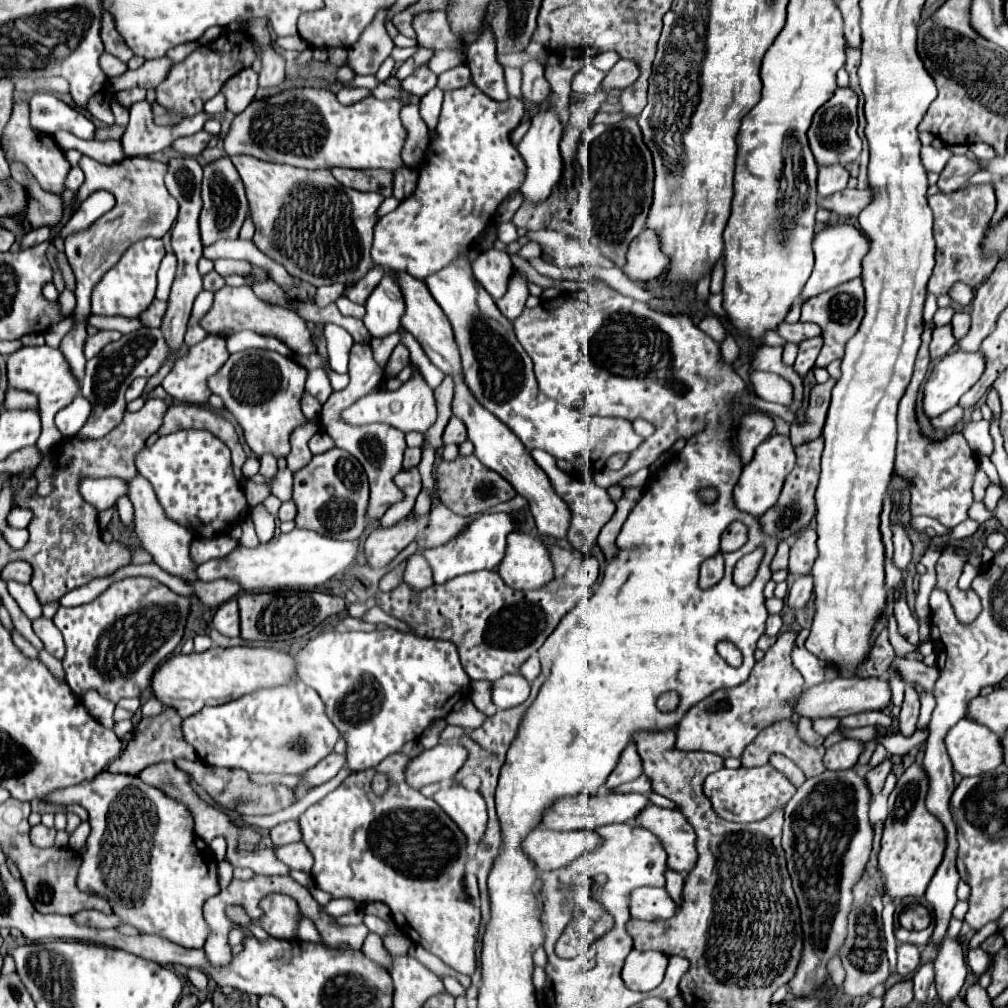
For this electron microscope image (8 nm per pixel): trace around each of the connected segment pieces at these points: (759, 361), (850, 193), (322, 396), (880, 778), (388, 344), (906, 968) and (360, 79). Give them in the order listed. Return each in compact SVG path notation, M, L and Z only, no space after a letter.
M759 344L753 350L753 358L751 358L751 368L753 370L765 370L765 372L775 372L779 376L783 376L785 380L789 380L793 384L794 402L789 406L792 412L798 411L803 401L803 380L793 372L791 366L785 366L781 362L781 352L783 346L767 346L767 344Z
M841 190L837 194L831 194L827 198L819 198L817 204L823 206L825 210L831 210L839 216L845 216L845 218L857 218L859 212L863 210L863 206L867 206L867 202L871 200L871 190Z
M309 370L309 378L307 378L307 386L305 390L315 396L319 402L327 402L327 398L331 396L333 388L329 384L329 378L323 370Z
M889 756L889 758L887 758L887 762L879 764L877 768L871 768L871 770L867 772L865 782L867 782L867 788L869 788L871 796L875 796L875 794L879 794L879 792L883 790L885 778L887 778L887 774L893 770L893 762L891 762L891 758L893 758L893 756Z
M397 331L395 334L387 336L387 338L381 338L381 340L375 338L375 340L371 342L373 358L375 358L375 362L379 362L381 368L385 368L389 356L391 356L391 352L393 352L393 348L395 348L399 342L401 342L401 331Z
M901 944L897 948L897 972L903 978L909 978L917 972L917 946Z
M355 76L355 80L351 84L345 84L345 86L363 86L363 88L377 88L381 84L381 80L377 80L375 76Z

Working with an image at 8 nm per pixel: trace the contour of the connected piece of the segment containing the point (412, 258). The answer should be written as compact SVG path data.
M463 86L445 92L437 124L437 138L431 142L425 164L419 170L417 188L409 198L401 200L393 212L375 224L371 260L385 268L401 270L423 280L453 262L467 246L471 246L477 236L493 222L497 208L507 198L507 194L523 184L525 162L509 140L509 134L521 124L523 116L525 106L521 98L511 96L509 100L497 102L487 98L481 90L475 90L475 86Z

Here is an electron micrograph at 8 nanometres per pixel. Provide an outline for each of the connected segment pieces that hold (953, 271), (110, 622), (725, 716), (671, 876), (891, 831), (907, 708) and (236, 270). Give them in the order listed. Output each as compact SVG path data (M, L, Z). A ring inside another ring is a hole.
M989 184L967 186L951 194L929 196L929 208L933 210L933 238L935 238L935 270L929 278L929 292L935 296L947 294L955 282L965 282L977 288L995 268L997 258L983 258L981 240L995 212L995 190Z
M143 576L123 578L121 582L111 584L101 596L97 596L89 604L81 604L75 608L61 606L53 622L61 630L67 646L63 658L67 684L77 696L83 696L87 690L97 690L103 698L111 702L117 702L121 698L137 698L149 688L151 674L159 666L159 662L163 662L181 642L189 610L191 600L187 596L179 596L173 590L167 590L167 586L159 580Z
M783 632L777 642L755 662L749 678L733 688L715 690L687 710L677 726L679 750L703 750L719 754L721 758L741 758L745 746L771 722L791 718L791 702L803 690L803 676L791 662L791 650L795 644L795 632Z
M667 870L667 874L665 874L665 880L667 880L667 884L665 884L667 892L673 896L673 900L675 900L675 902L679 902L679 900L681 900L683 882L685 882L685 874L681 874L681 872L675 872L675 870Z
M909 766L897 780L897 786L889 794L889 816L883 824L883 838L879 850L879 870L883 874L883 890L891 900L905 896L923 896L935 866L939 866L945 850L943 824L925 810L927 776L921 766Z
M913 684L905 686L905 700L899 714L899 732L911 736L915 732L915 724L919 718L919 692Z
M217 260L215 262L215 270L221 274L221 276L227 276L227 274L247 274L249 272L249 264L247 262L239 262L239 260Z

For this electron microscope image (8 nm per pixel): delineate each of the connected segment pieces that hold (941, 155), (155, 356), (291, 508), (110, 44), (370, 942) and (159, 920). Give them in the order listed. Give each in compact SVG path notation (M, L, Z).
M923 146L921 148L921 158L923 158L923 164L925 164L925 168L929 172L937 172L939 174L945 168L947 160L951 158L951 152L947 148L937 150L933 146Z
M143 328L131 334L125 334L121 340L111 342L103 348L101 354L87 360L85 368L85 380L81 384L83 396L93 404L93 414L87 420L87 424L79 430L79 438L103 438L111 428L115 428L125 412L125 390L129 388L131 380L137 376L153 376L155 370L163 364L163 358L167 356L167 342L163 340L163 334L159 328Z
M289 500L289 502L283 502L283 506L279 508L279 514L277 514L277 518L281 520L281 522L285 522L285 520L293 520L297 516L297 506L295 506L295 502L293 500Z
M103 12L101 20L103 20L101 22L101 40L103 40L105 52L113 54L121 62L129 62L133 58L133 54L131 54L131 50L127 50L127 44L123 42L123 38L119 38L119 34L117 34L117 30L113 26L113 18Z
M369 934L365 938L365 944L363 944L361 950L367 954L367 958L371 958L377 964L383 964L385 968L391 970L391 966L393 966L393 954L383 946L383 940L377 934Z
M109 772L67 790L53 790L45 802L81 804L89 812L91 834L77 878L81 892L105 898L113 912L141 934L163 936L183 948L203 946L209 934L203 904L219 892L217 858L195 834L191 812L183 804L135 776Z

